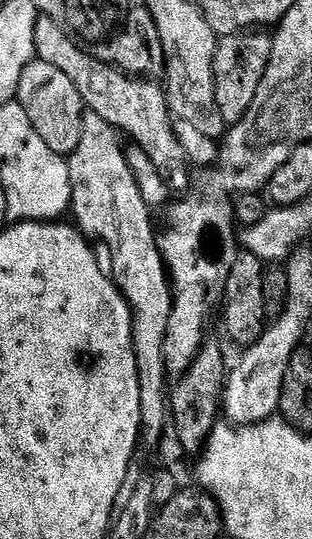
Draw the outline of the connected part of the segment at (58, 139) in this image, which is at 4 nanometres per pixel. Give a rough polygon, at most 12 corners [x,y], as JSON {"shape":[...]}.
{"shape":[[34,59],[21,102],[51,151],[79,147],[83,102],[59,67]]}

